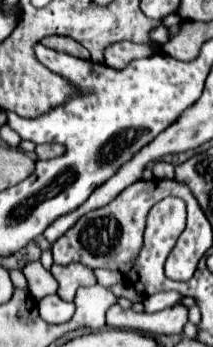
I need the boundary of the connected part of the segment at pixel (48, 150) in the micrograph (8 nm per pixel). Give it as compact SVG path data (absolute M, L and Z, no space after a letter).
M43 144L41 148L39 148L39 160L51 160L51 158L59 158L59 156L63 156L63 152L65 152L65 146L59 146L59 144Z

